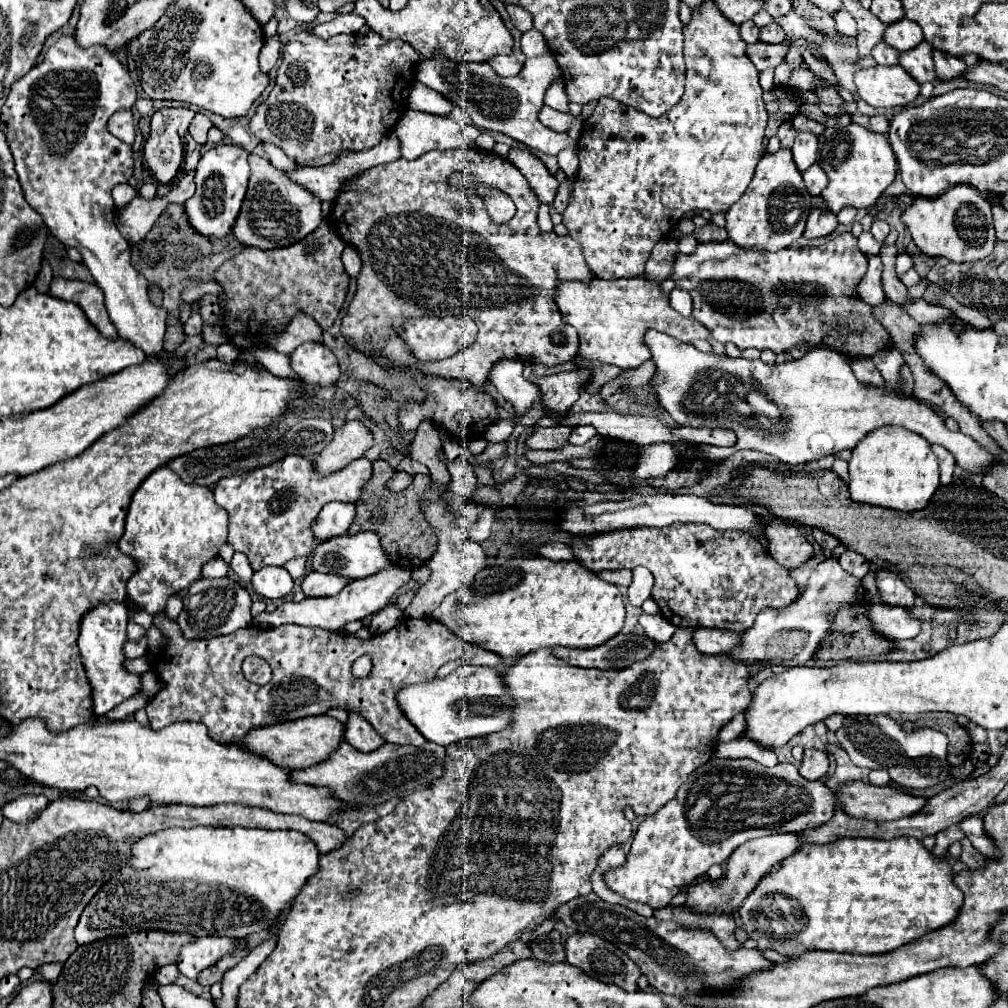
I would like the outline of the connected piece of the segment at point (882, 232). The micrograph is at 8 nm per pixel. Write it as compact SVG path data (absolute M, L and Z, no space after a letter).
M875 220L873 222L873 226L871 226L871 234L873 234L873 238L877 240L877 242L883 242L885 240L885 236L889 234L889 224L885 222L885 220Z

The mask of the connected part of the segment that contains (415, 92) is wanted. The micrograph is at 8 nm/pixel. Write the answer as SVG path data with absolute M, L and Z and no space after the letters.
M413 82L413 86L409 88L407 102L411 102L409 106L413 110L421 110L421 112L437 114L437 116L447 116L453 110L453 102L449 102L443 94L437 94L435 90L429 90L421 82Z

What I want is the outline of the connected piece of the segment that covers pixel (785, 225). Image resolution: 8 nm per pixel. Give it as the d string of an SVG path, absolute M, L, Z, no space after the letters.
M779 148L775 154L765 154L755 170L755 176L745 190L745 194L725 212L725 228L729 238L747 248L777 252L787 248L793 240L801 238L805 222L811 210L811 194L805 190L803 174L793 164L793 154L789 148Z

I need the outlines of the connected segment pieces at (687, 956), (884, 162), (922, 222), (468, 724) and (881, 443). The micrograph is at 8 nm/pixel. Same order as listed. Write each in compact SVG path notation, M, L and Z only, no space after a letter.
M589 894L589 896L581 896L575 898L563 906L557 908L557 916L575 932L589 932L589 934L599 934L613 942L619 950L623 950L639 968L641 972L647 976L649 984L659 990L661 994L669 994L669 996L677 996L681 1000L687 1000L691 996L719 996L719 994L727 994L731 992L741 980L745 980L749 974L753 972L763 972L767 968L771 968L771 960L767 960L759 950L747 950L747 948L739 948L735 952L729 952L721 946L721 942L709 932L709 930L689 930L681 924L675 922L663 922L657 918L643 918L639 914L635 914L633 910L625 908L625 906L615 906L615 904L607 904L601 898L597 898L597 894Z
M851 122L847 128L829 128L823 132L823 136L825 142L819 150L819 166L829 176L829 186L821 192L827 208L837 214L847 204L853 208L873 206L897 174L897 160L887 136L871 132L855 122Z
M953 186L953 190L947 190L941 198L915 198L901 214L901 222L923 254L943 256L951 262L987 258L993 254L997 242L991 222L991 204L971 186Z
M461 666L447 678L407 686L397 694L397 702L417 730L429 742L441 746L501 732L509 722L513 722L513 698L509 698L509 690L501 674L489 666Z
M885 426L885 430L873 430L867 434L855 448L849 460L849 492L855 502L865 502L873 506L885 506L901 512L913 512L927 506L929 498L939 486L939 466L937 458L931 452L929 442L919 434L909 434L909 430L893 430L893 426Z

